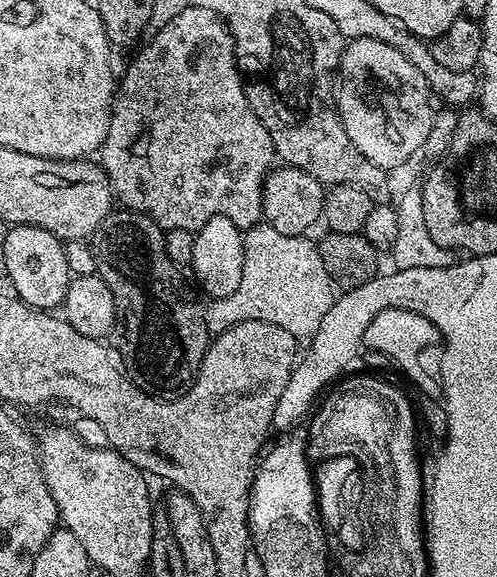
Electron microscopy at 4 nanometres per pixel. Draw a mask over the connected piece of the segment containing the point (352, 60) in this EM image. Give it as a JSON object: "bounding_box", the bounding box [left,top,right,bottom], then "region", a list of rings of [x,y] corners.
{"bounding_box":[336,37,435,171],"region":[[[366,37],[347,40],[342,50],[342,58],[338,60],[336,74],[336,104],[338,114],[342,116],[344,131],[348,131],[348,139],[356,143],[356,147],[369,161],[382,169],[394,171],[413,153],[422,153],[428,135],[432,131],[435,106],[430,106],[432,94],[424,75],[406,58],[396,51],[396,47],[387,42]]]}

